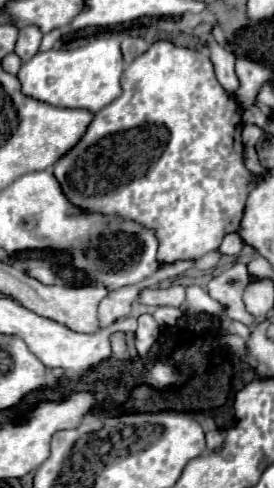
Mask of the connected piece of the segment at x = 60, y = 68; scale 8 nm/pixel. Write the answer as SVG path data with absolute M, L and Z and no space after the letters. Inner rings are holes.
M98 35L88 45L72 51L50 49L46 53L36 53L30 61L22 65L18 79L22 83L22 93L28 97L50 103L54 107L88 109L96 113L120 95L122 71L124 59L120 51L120 41L112 35Z

